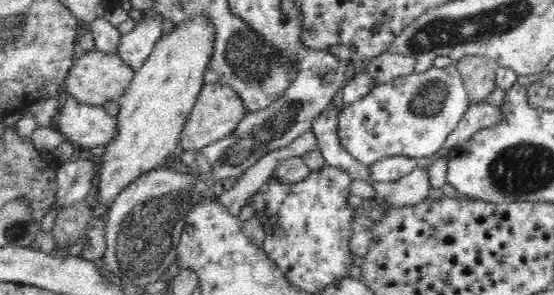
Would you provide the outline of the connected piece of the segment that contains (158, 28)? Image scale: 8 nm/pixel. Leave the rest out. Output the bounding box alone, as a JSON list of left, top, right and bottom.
[117,16,162,70]

